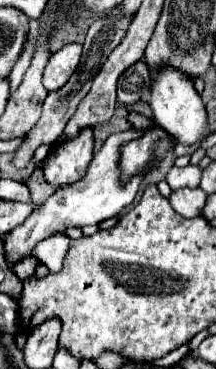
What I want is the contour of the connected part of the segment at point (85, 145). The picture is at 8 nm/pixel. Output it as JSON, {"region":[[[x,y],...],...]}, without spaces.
{"region":[[[81,130],[81,134],[69,140],[55,142],[47,154],[47,160],[43,162],[45,180],[55,186],[75,182],[85,174],[91,158],[93,158],[91,130]]]}

